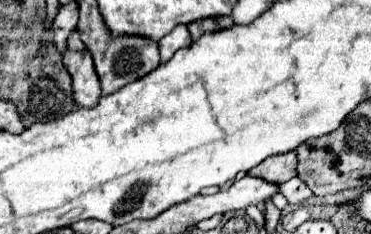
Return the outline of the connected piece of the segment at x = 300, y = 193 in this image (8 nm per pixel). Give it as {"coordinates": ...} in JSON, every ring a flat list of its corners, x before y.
{"coordinates":[[294,177,292,181,280,185,280,193,286,197,288,203,304,203,312,195,310,187,304,181,300,181,298,177]]}

